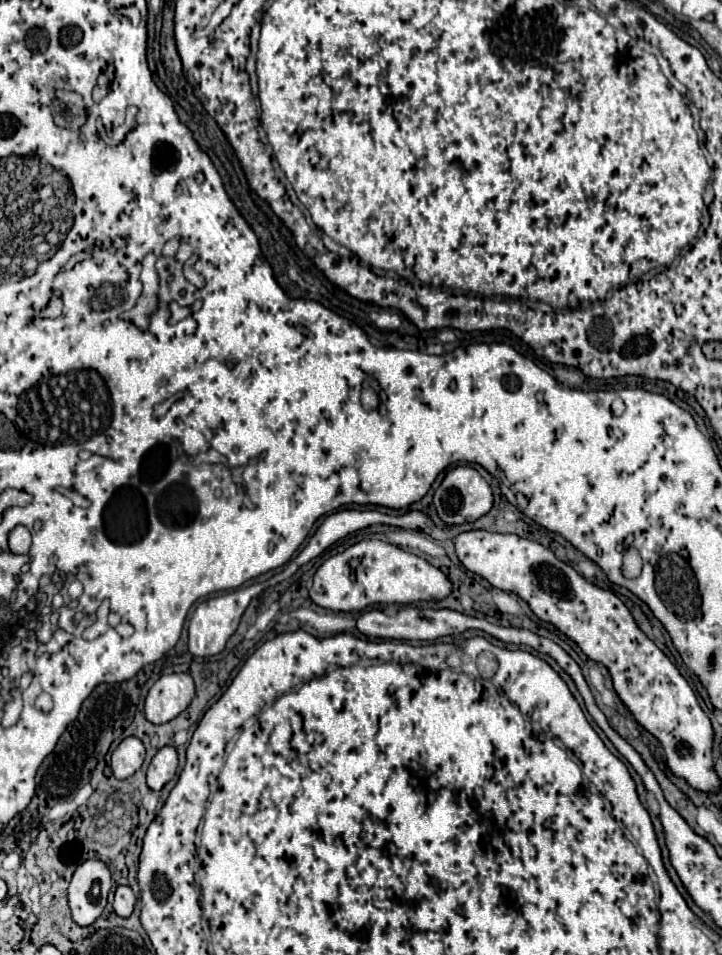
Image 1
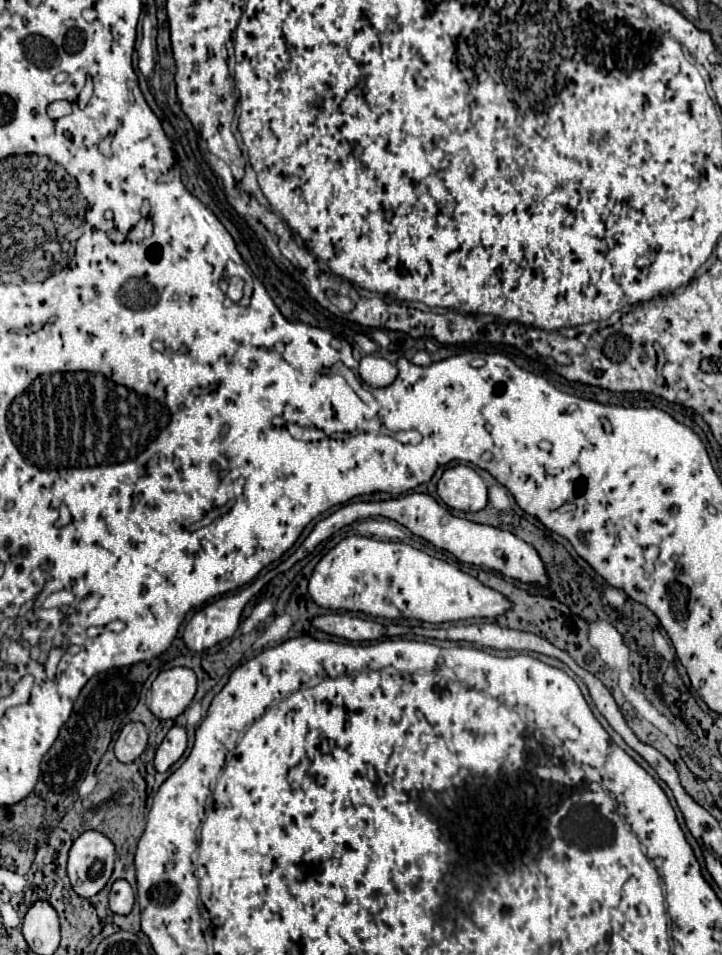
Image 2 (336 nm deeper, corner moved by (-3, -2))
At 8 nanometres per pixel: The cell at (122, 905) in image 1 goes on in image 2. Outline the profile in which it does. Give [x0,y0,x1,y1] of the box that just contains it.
[109,880,135,916]

